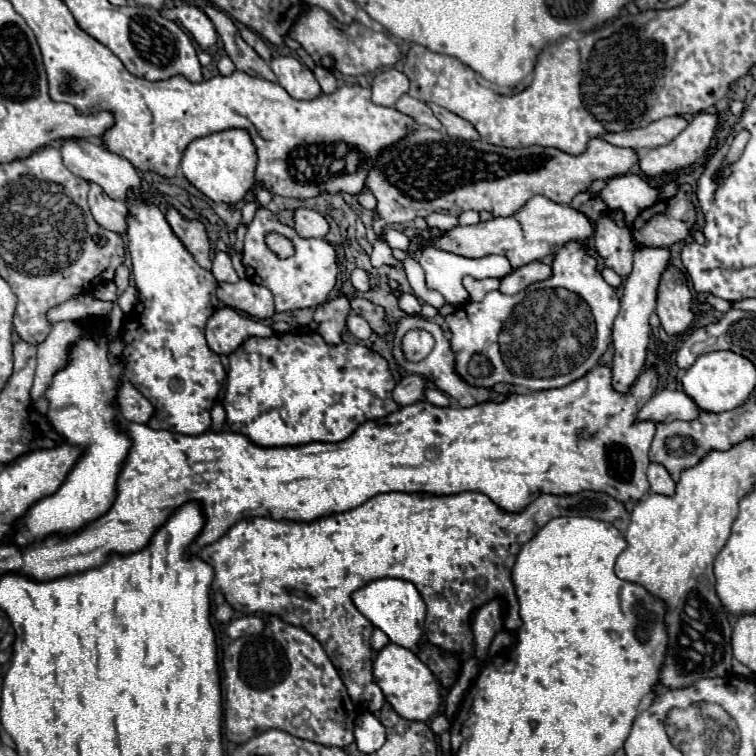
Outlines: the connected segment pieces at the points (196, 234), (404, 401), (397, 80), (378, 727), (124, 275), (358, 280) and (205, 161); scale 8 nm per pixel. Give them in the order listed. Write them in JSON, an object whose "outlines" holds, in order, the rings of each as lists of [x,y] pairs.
{"outlines":[[[[170,208],[168,214],[166,214],[166,220],[172,228],[172,232],[178,236],[178,240],[184,244],[184,248],[194,256],[194,260],[210,270],[212,262],[210,262],[210,244],[208,244],[208,236],[206,236],[206,230],[204,230],[204,224],[202,222],[190,222],[190,220],[184,220],[178,210]]],[[[410,374],[410,376],[404,376],[396,388],[394,388],[394,400],[400,404],[400,406],[408,406],[408,404],[416,404],[416,402],[422,402],[426,396],[426,380],[420,378],[418,374]]],[[[396,68],[382,70],[372,80],[372,102],[380,106],[394,106],[396,100],[406,94],[410,88],[410,80],[404,72]]],[[[364,712],[356,718],[354,736],[356,736],[358,750],[362,754],[372,754],[380,750],[382,744],[386,742],[386,728],[380,724],[380,720],[374,714]]],[[[124,266],[124,267],[119,267],[118,269],[116,278],[114,278],[114,282],[117,285],[117,294],[120,295],[122,294],[125,289],[128,287],[128,280],[129,277],[131,276],[131,270]]],[[[356,268],[356,270],[350,274],[350,280],[352,280],[352,284],[354,284],[360,292],[368,292],[368,290],[370,290],[370,276],[368,276],[366,270]]],[[[240,128],[196,138],[194,142],[190,142],[182,158],[182,172],[186,180],[210,200],[224,204],[236,204],[250,192],[254,184],[254,168],[256,168],[254,144],[248,132]]]]}

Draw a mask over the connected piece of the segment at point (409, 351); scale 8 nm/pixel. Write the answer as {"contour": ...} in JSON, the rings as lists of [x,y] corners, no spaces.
{"contour":[[[414,330],[402,338],[402,348],[408,360],[418,362],[430,354],[434,348],[434,338],[426,330]]]}

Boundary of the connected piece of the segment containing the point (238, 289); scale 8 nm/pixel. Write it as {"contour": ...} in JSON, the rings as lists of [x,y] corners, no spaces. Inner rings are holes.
{"contour":[[[250,280],[236,284],[218,284],[218,300],[230,308],[236,308],[256,320],[268,320],[274,316],[274,296],[268,288]]]}

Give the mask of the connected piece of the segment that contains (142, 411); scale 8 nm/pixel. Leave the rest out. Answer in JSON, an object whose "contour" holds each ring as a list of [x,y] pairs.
{"contour":[[[122,380],[122,384],[118,386],[118,392],[116,392],[116,400],[114,402],[118,406],[120,416],[124,420],[128,420],[128,422],[146,424],[148,418],[154,412],[152,404],[128,380]]]}

